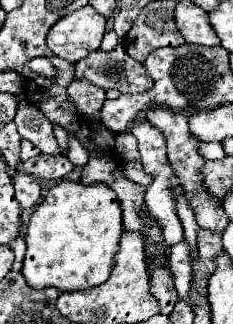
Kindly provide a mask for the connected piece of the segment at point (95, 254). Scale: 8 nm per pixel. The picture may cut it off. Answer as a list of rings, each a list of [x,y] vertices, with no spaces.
[[[62,181],[54,185],[46,199],[34,209],[26,231],[26,257],[22,275],[34,289],[56,287],[58,291],[84,291],[102,285],[110,277],[112,261],[118,251],[122,235],[122,213],[112,189],[104,185],[82,185],[74,181]]]

